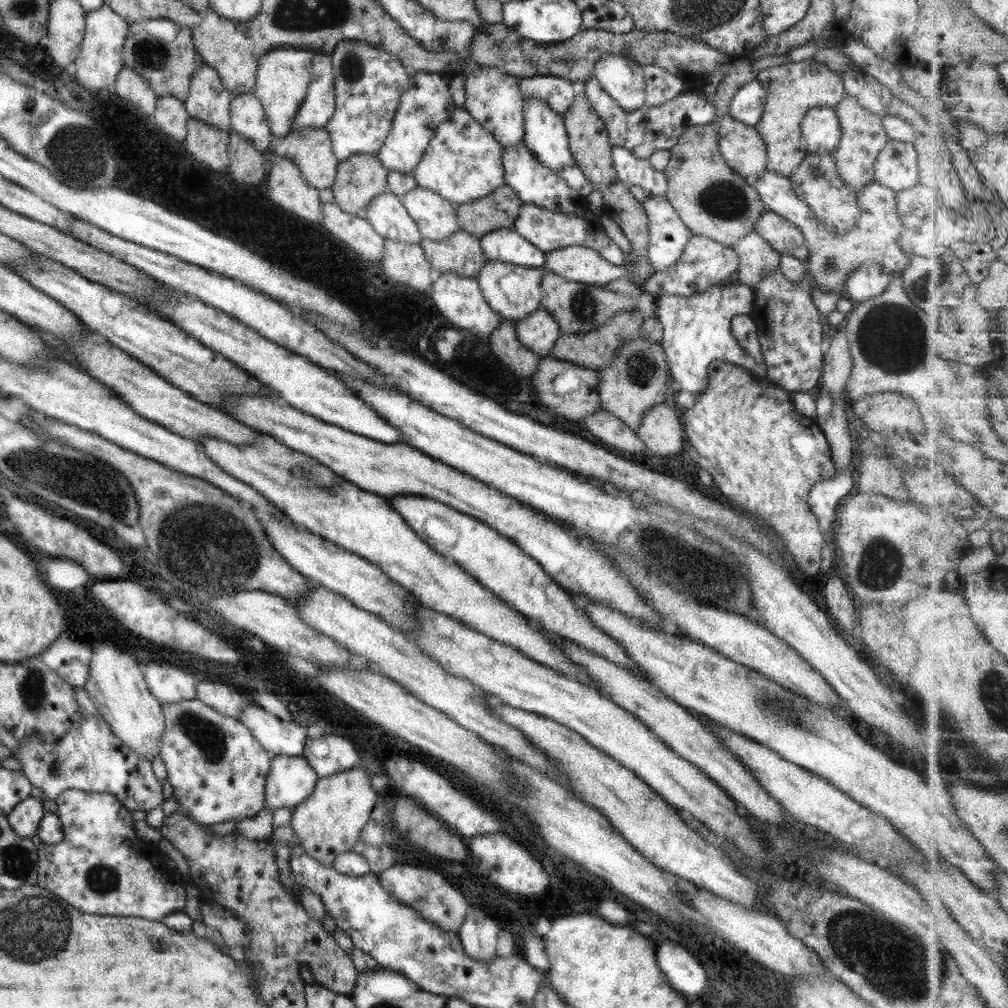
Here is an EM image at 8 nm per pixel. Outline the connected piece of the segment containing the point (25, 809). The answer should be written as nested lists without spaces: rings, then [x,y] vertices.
[[[28,797],[7,814],[12,830],[18,836],[30,839],[36,839],[42,818],[44,818],[44,805],[38,797]]]

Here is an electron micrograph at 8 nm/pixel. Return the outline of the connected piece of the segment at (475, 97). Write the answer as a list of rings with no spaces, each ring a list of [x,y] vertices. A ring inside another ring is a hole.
[[[492,66],[477,68],[466,76],[465,109],[492,133],[503,148],[523,142],[526,100],[520,92],[518,81],[518,77]]]

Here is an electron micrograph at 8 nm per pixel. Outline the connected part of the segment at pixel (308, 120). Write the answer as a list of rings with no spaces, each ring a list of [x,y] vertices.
[[[317,51],[312,61],[307,95],[298,109],[292,128],[325,128],[335,111],[335,82],[331,57]]]

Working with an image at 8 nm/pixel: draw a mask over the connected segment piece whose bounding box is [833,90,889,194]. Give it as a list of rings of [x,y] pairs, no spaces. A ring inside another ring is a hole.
[[[846,90],[844,98],[833,107],[841,130],[838,146],[833,152],[836,157],[836,166],[842,180],[857,194],[864,185],[872,182],[876,157],[889,138],[883,125],[883,117],[864,108],[857,98],[846,94]]]

